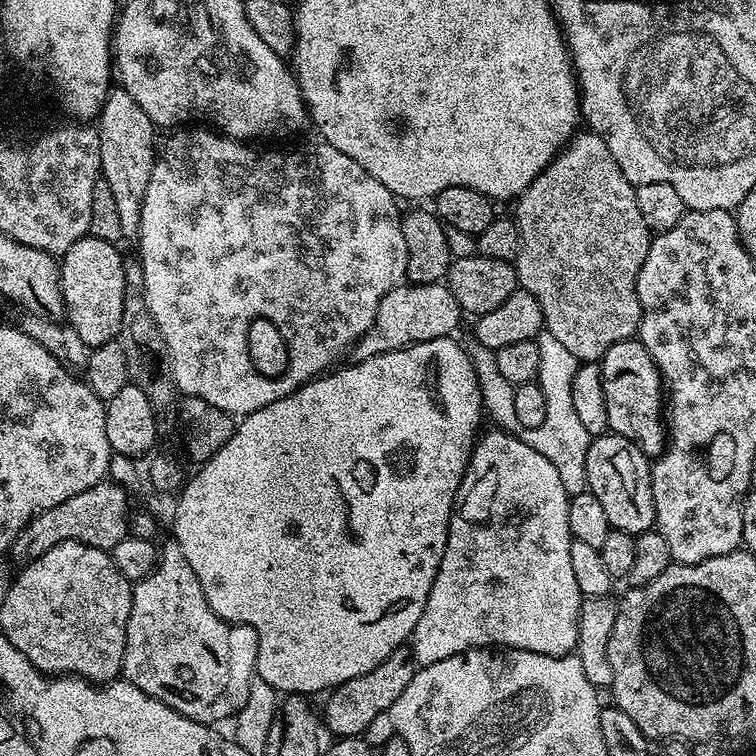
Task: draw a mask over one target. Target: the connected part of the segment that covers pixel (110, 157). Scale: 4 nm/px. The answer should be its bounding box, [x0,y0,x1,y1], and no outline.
[98,87,158,238]

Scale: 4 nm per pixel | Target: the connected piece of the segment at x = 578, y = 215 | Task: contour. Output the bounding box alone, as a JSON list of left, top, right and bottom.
[514,130,653,362]

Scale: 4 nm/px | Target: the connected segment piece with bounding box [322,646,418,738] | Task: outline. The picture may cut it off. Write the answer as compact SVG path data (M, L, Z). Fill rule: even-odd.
M411 647L396 648L390 658L386 658L374 670L362 674L358 678L350 678L350 682L342 682L337 688L327 693L328 701L324 704L324 716L322 712L323 727L333 732L333 737L345 736L363 737L366 726L370 726L371 720L377 714L389 711L392 703L406 690L410 678L414 678L417 670L417 662Z

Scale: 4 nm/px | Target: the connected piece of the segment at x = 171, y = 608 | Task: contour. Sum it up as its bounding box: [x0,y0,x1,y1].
[123,542,257,726]

